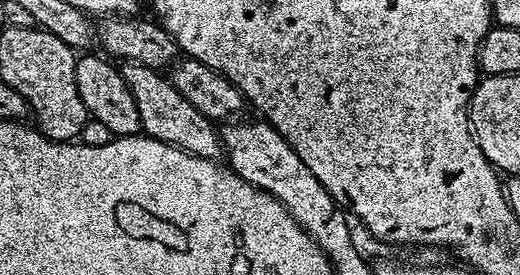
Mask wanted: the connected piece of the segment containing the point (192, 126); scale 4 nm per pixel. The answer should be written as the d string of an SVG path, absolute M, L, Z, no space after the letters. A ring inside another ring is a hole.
M126 62L121 71L138 105L142 130L151 138L178 146L192 154L201 154L204 158L217 159L223 153L219 127L200 112L196 112L196 108L192 108L192 104L188 104L188 100L184 100L184 96L176 92L176 88L172 88L165 73L135 62Z

